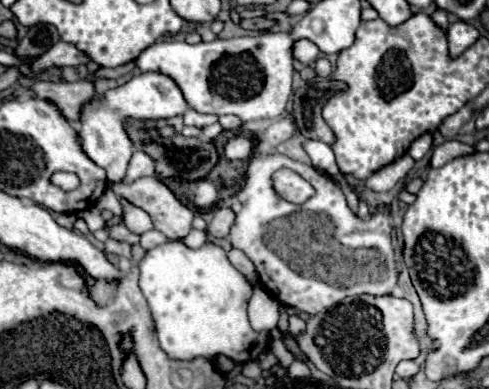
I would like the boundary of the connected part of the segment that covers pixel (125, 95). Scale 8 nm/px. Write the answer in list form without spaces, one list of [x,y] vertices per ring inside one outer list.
[[[145,72],[139,76],[133,76],[127,84],[105,92],[91,104],[87,104],[81,112],[81,122],[79,122],[79,138],[83,144],[83,150],[95,164],[105,168],[107,180],[121,184],[127,174],[127,164],[133,154],[131,140],[127,138],[123,130],[123,122],[127,118],[143,118],[143,120],[157,120],[157,118],[171,118],[185,114],[189,110],[189,104],[181,92],[181,88],[175,84],[165,74],[159,72]]]

